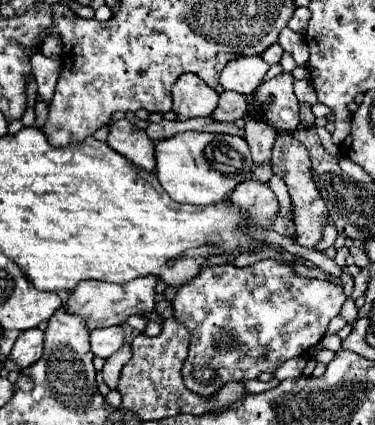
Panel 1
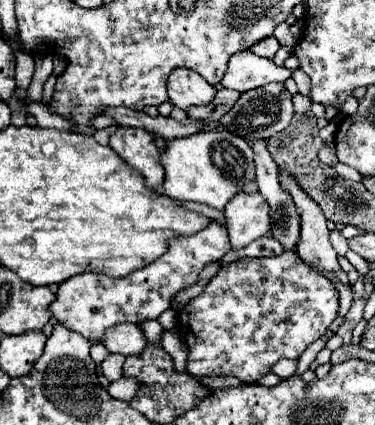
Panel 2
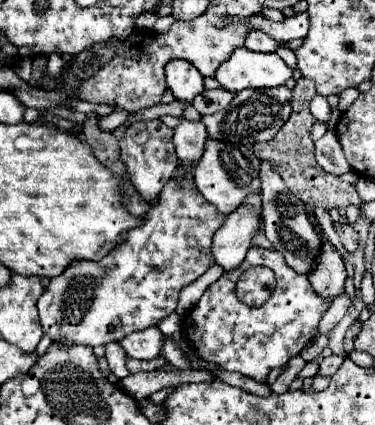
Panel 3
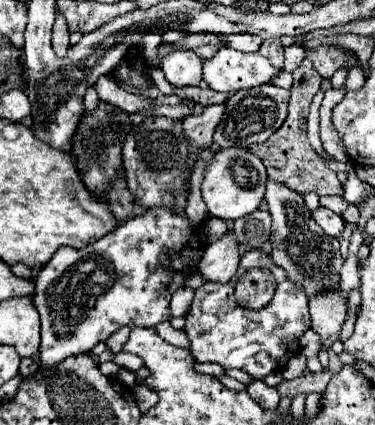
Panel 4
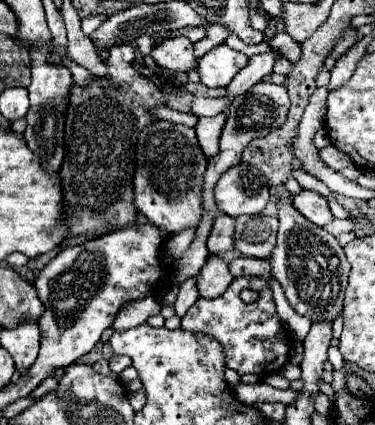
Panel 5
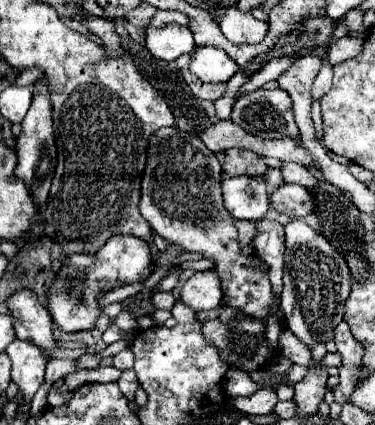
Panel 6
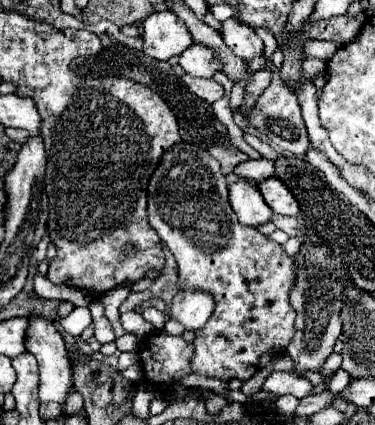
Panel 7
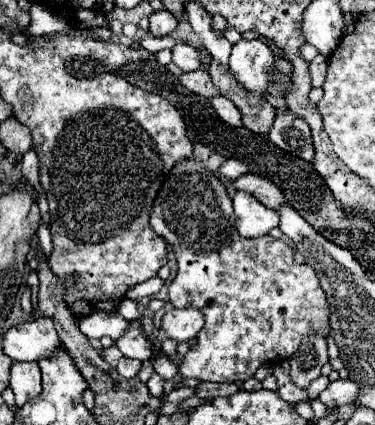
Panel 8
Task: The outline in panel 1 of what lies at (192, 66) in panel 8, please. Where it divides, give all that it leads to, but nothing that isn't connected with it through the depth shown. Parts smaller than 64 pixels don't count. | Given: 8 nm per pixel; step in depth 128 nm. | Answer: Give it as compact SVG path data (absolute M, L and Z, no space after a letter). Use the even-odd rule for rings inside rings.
M240 56L226 64L220 76L220 86L224 90L234 90L240 94L252 94L268 72L268 64L260 56Z

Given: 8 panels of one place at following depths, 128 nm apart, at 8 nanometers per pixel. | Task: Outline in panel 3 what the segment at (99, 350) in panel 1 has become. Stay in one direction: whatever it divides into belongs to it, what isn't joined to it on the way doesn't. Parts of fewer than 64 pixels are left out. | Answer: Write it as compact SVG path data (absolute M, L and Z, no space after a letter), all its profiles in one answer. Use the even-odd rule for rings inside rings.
M146 328L144 332L132 332L120 340L126 354L130 358L140 360L154 360L162 356L162 346L166 342L166 336L160 328Z

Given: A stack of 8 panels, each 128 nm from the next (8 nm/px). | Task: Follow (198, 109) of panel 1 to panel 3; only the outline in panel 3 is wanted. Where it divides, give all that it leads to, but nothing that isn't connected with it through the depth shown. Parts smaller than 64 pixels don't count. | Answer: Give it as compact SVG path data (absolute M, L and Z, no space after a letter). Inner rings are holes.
M170 60L166 64L166 82L176 100L192 100L204 90L202 74L188 60Z

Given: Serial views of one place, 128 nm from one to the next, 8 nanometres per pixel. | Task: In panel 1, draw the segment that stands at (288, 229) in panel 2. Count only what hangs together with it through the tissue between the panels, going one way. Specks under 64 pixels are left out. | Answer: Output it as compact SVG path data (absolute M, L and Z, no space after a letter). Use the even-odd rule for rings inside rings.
M246 120L246 142L252 150L252 160L256 166L270 164L274 140L276 132L272 132L268 124L260 124L258 120Z

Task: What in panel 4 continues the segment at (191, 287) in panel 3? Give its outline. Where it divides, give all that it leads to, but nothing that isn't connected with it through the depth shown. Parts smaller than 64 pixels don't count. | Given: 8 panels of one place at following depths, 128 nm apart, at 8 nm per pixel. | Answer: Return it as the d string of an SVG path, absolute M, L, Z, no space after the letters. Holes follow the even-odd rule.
M180 288L180 290L176 290L172 294L172 300L170 300L170 316L184 316L188 312L192 296L194 296L192 288Z

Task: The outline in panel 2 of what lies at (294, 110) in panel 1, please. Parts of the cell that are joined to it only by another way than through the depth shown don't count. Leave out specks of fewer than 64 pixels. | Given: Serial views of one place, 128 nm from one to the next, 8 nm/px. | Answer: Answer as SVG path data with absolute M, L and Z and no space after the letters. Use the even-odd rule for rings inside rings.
M268 84L256 90L248 90L240 94L238 102L220 118L220 128L226 132L234 132L236 136L244 138L246 142L266 140L280 130L284 130L292 120L292 96L284 84Z

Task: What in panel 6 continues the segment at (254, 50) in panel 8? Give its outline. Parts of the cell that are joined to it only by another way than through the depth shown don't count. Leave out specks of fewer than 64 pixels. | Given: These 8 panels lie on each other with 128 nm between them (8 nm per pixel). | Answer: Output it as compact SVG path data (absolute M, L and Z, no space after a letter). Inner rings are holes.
M228 8L220 22L220 30L232 44L258 44L268 34L268 24L256 20L252 14Z

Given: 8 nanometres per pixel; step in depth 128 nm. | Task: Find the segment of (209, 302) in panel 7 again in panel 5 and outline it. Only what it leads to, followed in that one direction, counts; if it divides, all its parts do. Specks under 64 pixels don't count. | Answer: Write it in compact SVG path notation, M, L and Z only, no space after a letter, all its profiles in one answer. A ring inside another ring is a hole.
M210 256L196 276L196 290L200 292L200 298L214 300L226 292L232 280L228 262L220 256Z

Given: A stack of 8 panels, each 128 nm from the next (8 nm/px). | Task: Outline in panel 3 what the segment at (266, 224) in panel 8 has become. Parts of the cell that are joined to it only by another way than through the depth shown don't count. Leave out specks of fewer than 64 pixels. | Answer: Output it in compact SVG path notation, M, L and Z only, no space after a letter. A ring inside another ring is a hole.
M210 138L204 156L196 166L194 184L206 198L206 202L210 202L222 216L228 216L244 202L246 196L260 194L260 160L246 146L224 144L220 140Z

